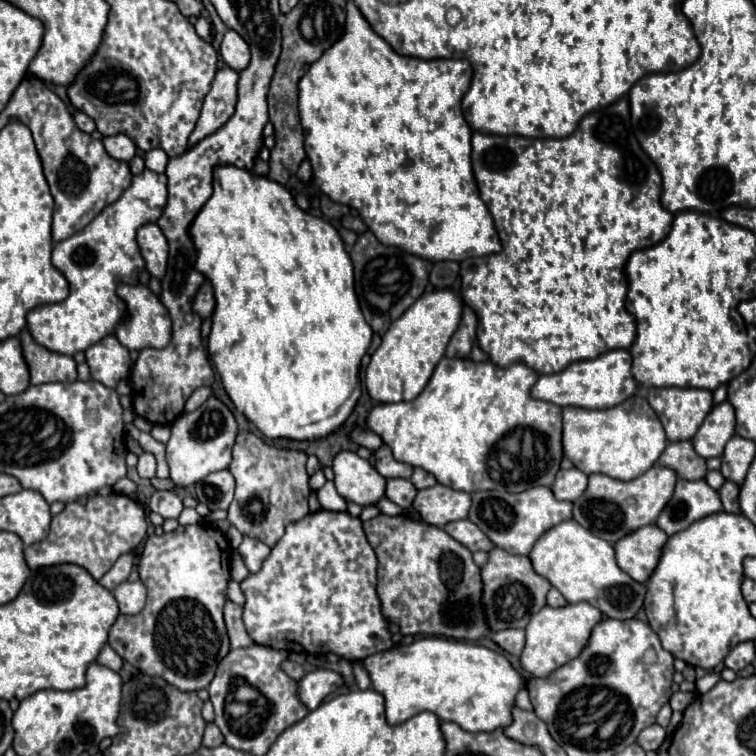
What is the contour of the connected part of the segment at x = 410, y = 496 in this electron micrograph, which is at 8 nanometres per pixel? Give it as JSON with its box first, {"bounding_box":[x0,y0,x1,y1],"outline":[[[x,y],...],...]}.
{"bounding_box":[385,478,417,508],"outline":[[[389,478],[387,486],[385,486],[385,498],[389,498],[391,502],[395,502],[401,508],[409,508],[413,504],[417,496],[415,486],[409,480],[401,480],[401,478]]]}

